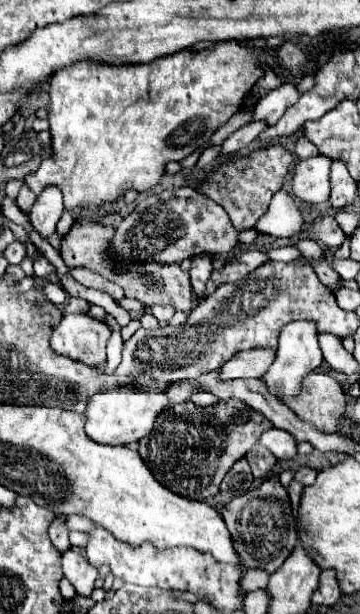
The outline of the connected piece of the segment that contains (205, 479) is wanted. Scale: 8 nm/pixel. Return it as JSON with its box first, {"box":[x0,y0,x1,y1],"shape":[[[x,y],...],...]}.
{"box":[140,398,272,500],"shape":[[[234,398],[206,408],[184,402],[158,416],[152,432],[140,440],[140,456],[162,486],[190,500],[206,500],[218,494],[224,474],[268,428],[272,428],[270,420]]]}

